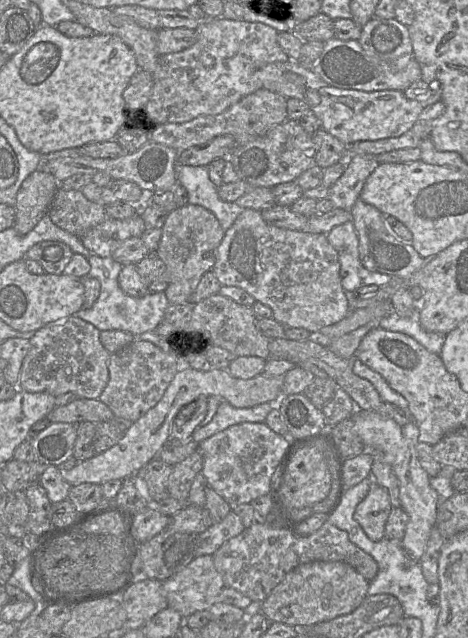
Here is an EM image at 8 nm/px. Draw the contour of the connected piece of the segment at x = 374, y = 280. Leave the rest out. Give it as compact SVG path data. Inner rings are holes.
M352 220L335 226L326 235L338 253L341 284L344 290L353 292L367 285L381 287L391 280L392 276L371 272L362 265L358 251L358 235Z

